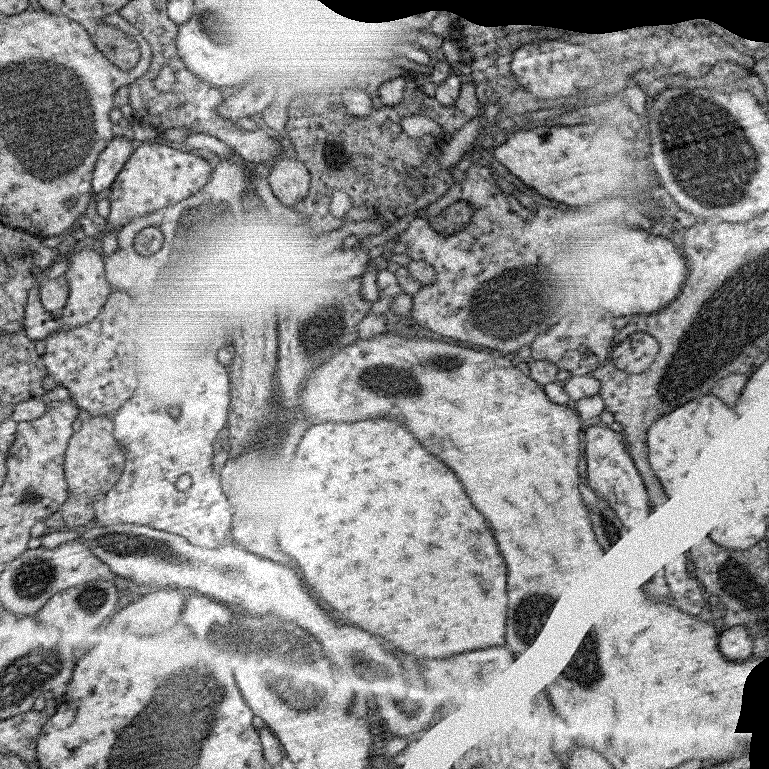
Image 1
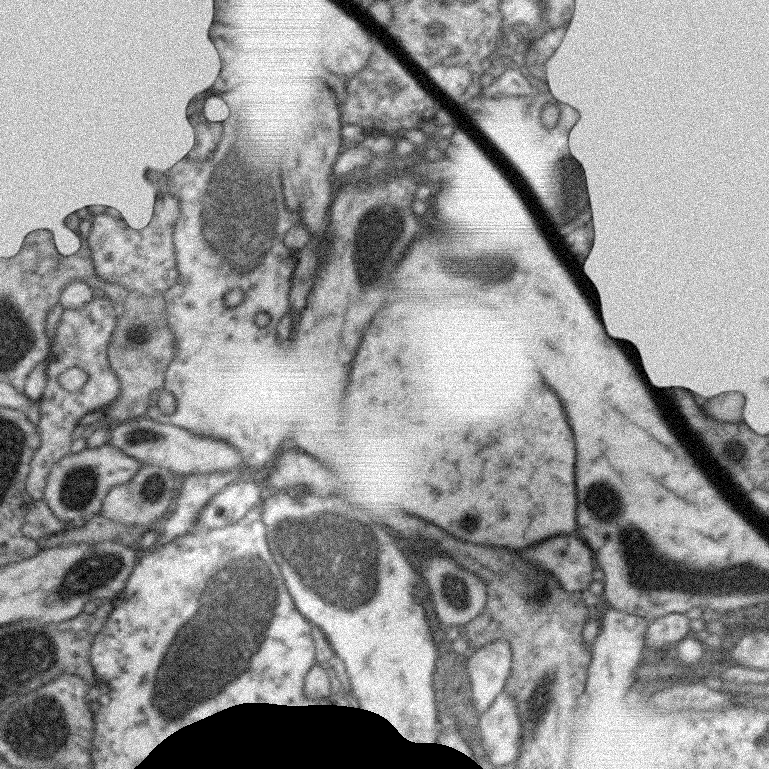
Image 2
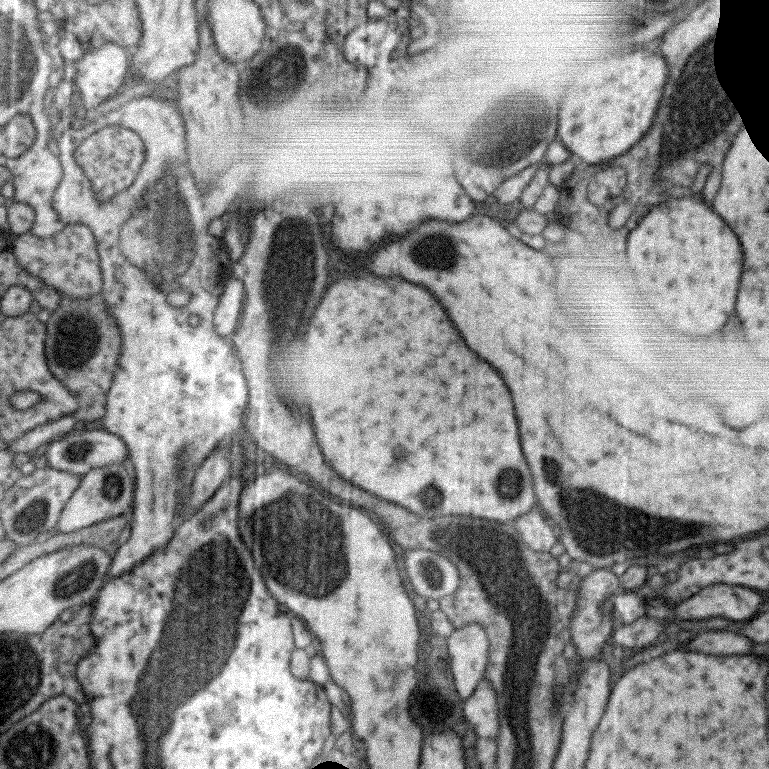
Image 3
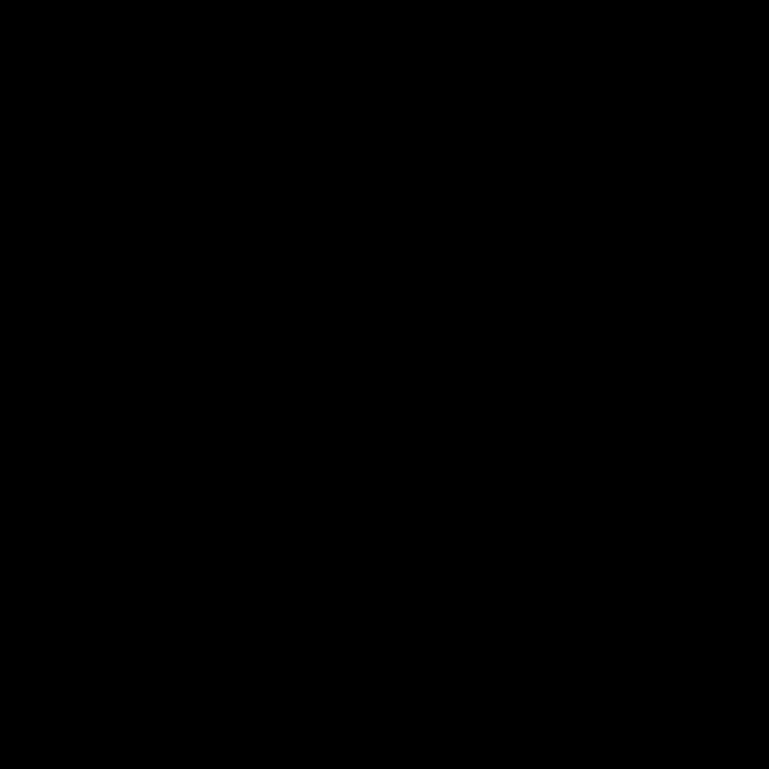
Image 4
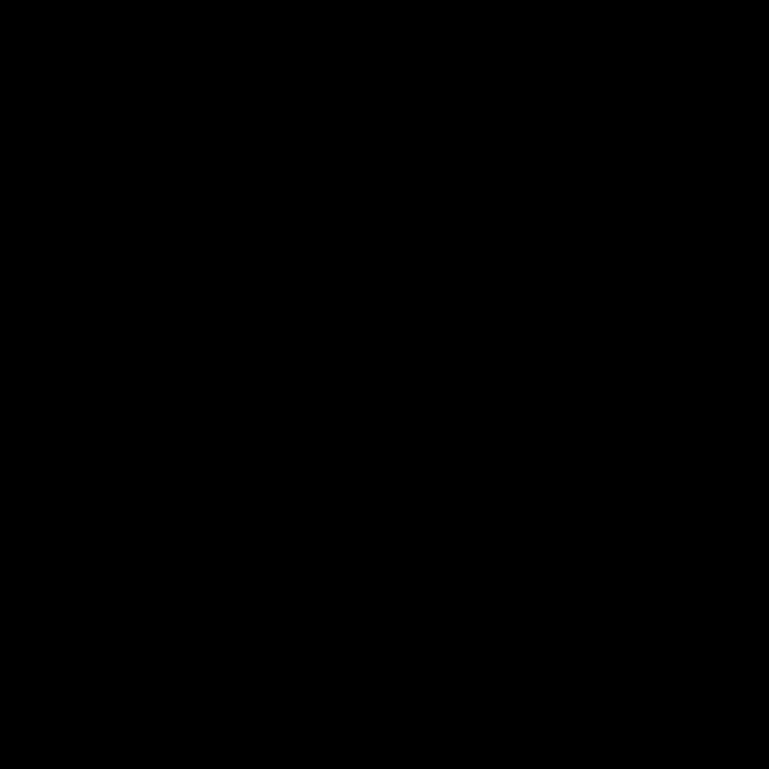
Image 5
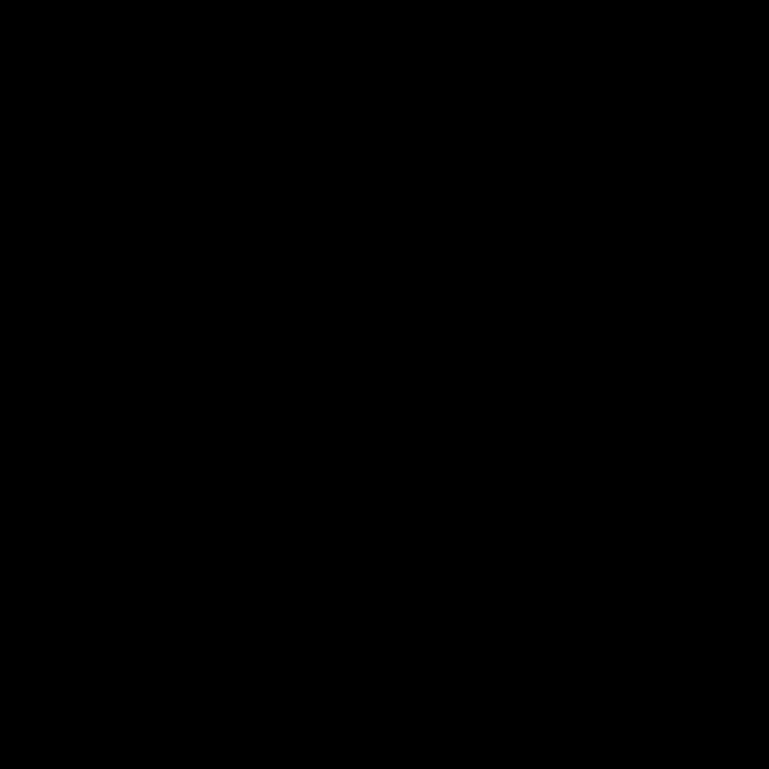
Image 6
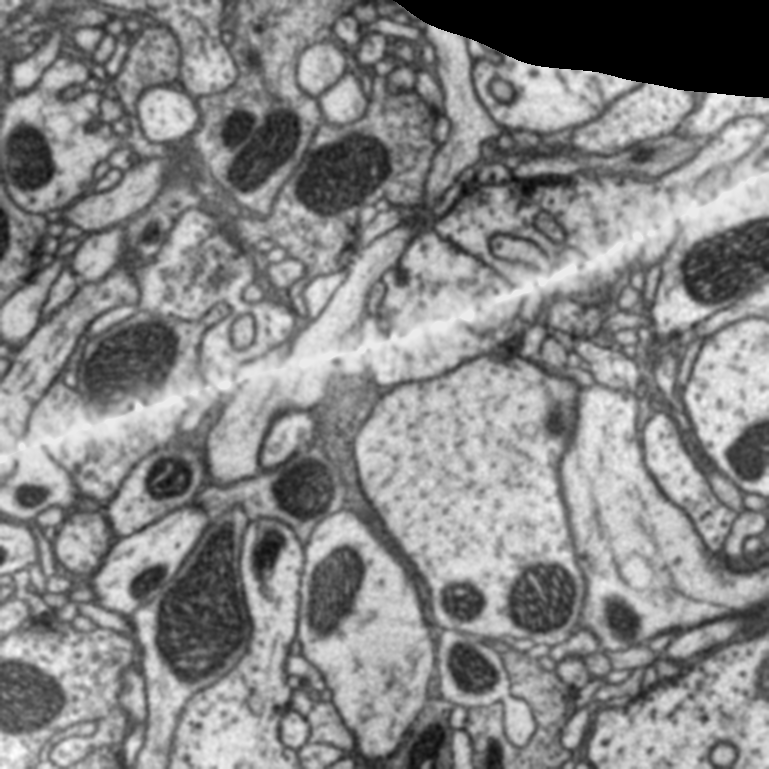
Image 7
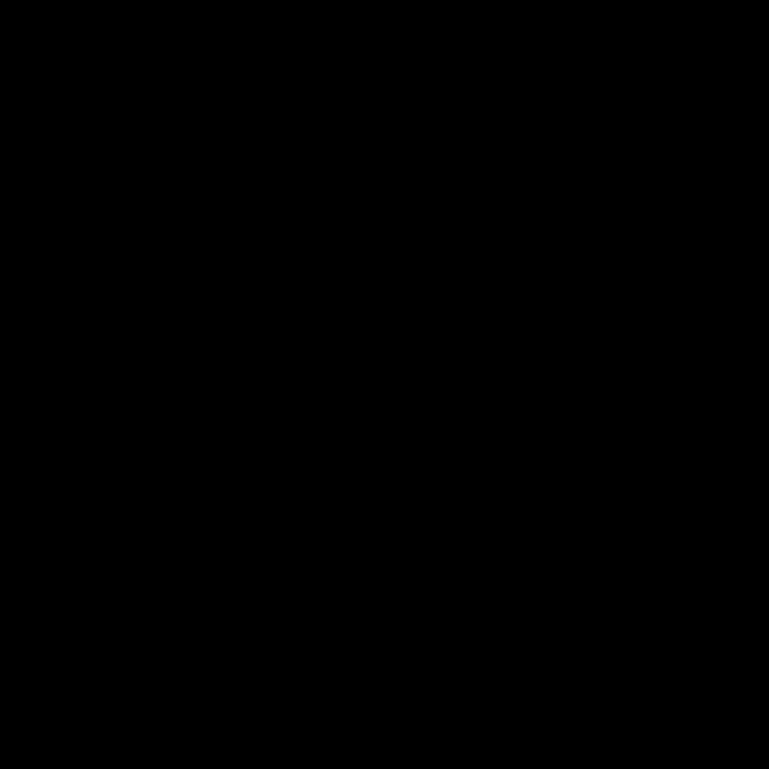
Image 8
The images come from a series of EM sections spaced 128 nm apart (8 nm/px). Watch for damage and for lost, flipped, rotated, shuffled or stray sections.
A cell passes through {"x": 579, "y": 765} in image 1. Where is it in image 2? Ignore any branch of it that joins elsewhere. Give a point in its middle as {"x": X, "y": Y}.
{"x": 617, "y": 652}

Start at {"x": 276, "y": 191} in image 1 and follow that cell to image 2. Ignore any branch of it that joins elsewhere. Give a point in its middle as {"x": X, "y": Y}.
{"x": 343, "y": 40}

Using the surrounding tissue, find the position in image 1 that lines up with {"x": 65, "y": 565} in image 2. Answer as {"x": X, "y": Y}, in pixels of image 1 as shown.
{"x": 20, "y": 654}

